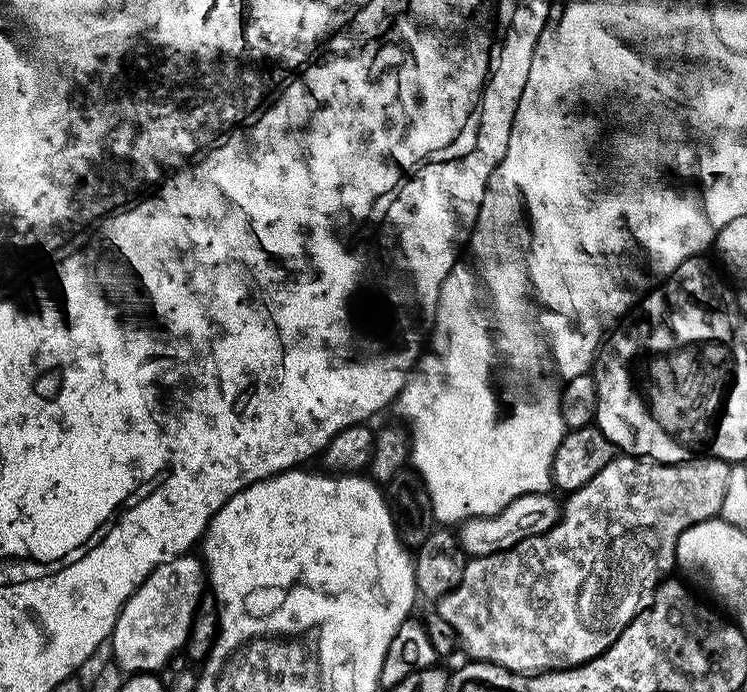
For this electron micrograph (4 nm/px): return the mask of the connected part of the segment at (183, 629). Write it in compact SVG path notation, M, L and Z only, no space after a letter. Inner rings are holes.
M185 554L161 564L124 604L112 629L111 659L124 674L156 674L185 651L192 625L206 596L206 573L199 555Z

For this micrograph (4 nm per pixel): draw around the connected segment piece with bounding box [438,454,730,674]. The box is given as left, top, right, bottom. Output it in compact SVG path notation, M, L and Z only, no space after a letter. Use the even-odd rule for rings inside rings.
M617 455L586 486L577 488L575 492L567 493L563 501L559 520L543 536L530 537L514 548L505 552L491 553L489 556L478 556L469 559L464 566L462 582L455 591L439 601L438 613L457 632L462 648L469 652L471 659L485 664L497 664L510 672L521 674L547 674L562 668L578 668L588 664L608 651L616 640L630 626L630 622L639 612L644 611L652 603L656 589L664 583L673 571L676 563L676 539L690 526L703 520L710 520L720 516L722 498L726 498L726 486L730 468L723 460L710 459L708 462L690 462L689 464L658 464L651 460L641 460L636 456Z

